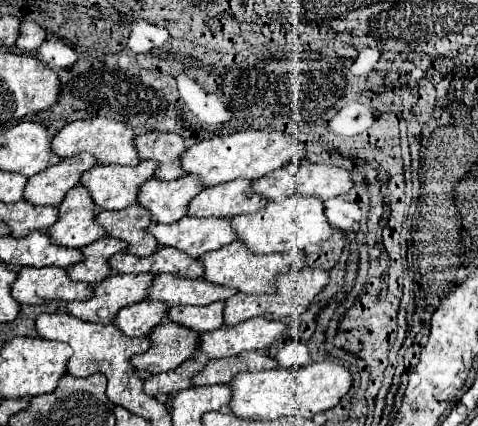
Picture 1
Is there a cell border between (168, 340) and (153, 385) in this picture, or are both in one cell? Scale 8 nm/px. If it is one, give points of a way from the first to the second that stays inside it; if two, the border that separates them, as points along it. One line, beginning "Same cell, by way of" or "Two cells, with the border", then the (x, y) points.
Two cells, with the border (152, 374), (171, 371), (171, 369), (175, 369), (175, 367), (178, 367), (179, 365), (181, 365), (181, 363), (184, 363), (187, 359), (193, 357)

